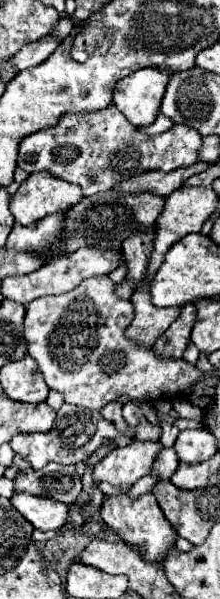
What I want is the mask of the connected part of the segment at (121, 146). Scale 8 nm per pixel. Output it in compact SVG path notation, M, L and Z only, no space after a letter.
M110 105L98 113L66 113L56 127L28 135L20 143L18 167L26 173L48 171L64 181L80 185L88 197L152 169L174 171L178 167L194 165L198 161L200 145L202 135L196 135L192 127L182 125L172 125L166 133L148 137Z

